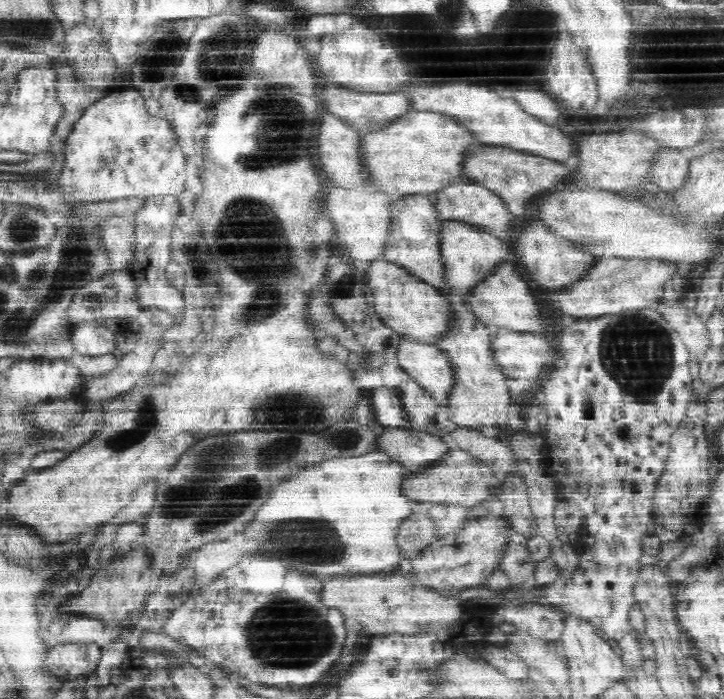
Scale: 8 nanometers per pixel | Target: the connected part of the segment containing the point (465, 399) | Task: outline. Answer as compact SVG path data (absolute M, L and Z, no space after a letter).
M447 291L452 299L456 317L460 328L454 328L444 336L440 343L444 349L448 349L453 360L458 366L458 384L452 388L452 398L446 404L447 416L456 427L467 428L480 433L480 436L493 437L497 439L506 439L509 432L518 427L517 418L530 398L530 388L522 388L517 385L512 378L504 373L504 367L497 362L496 349L494 349L494 340L496 340L496 330L480 321L476 314L468 312L464 306L464 300L452 291Z

